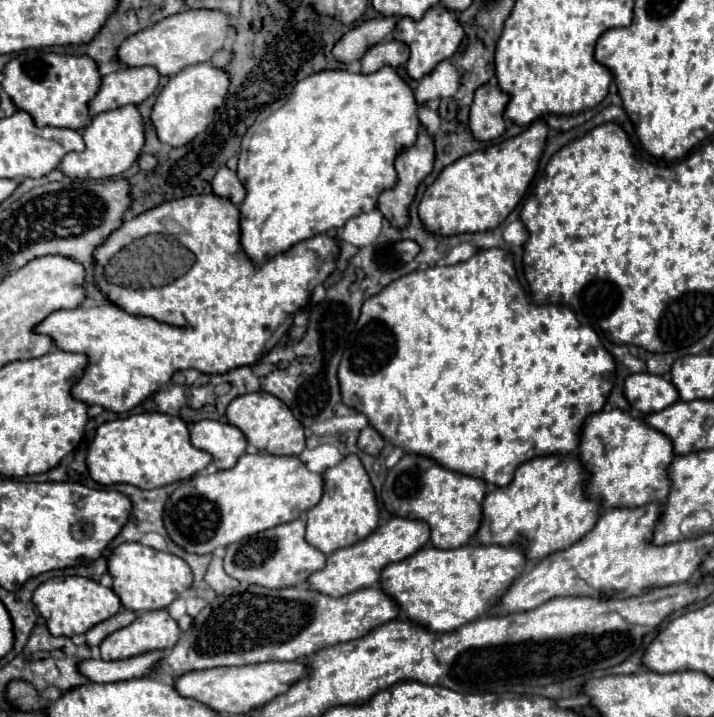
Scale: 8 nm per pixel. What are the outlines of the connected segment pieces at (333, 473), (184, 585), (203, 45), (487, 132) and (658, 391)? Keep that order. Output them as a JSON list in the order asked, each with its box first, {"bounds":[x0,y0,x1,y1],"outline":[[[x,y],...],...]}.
[{"bounds":[306,455,380,555],"outline":[[[346,455],[338,465],[326,469],[322,473],[322,479],[322,499],[306,511],[306,541],[322,553],[330,555],[332,551],[336,551],[336,547],[348,547],[348,543],[358,543],[360,539],[364,539],[364,535],[368,535],[368,531],[374,531],[380,511],[374,487],[356,455]]]},{"bounds":[108,543,192,611],"outline":[[[122,543],[108,557],[108,573],[112,575],[112,591],[120,597],[122,607],[130,611],[166,609],[180,593],[192,585],[192,571],[188,563],[172,553],[156,551],[142,543]]]},{"bounds":[116,11,232,77],"outline":[[[182,11],[124,39],[116,51],[116,57],[128,69],[150,65],[160,75],[172,77],[188,65],[210,61],[212,55],[224,45],[230,31],[232,27],[228,23],[228,15],[222,11]]]},{"bounds":[470,81,508,141],"outline":[[[494,81],[476,89],[472,107],[470,107],[470,131],[476,141],[492,141],[498,139],[506,125],[504,125],[504,109],[508,103],[508,95],[500,91]]]},{"bounds":[624,373,678,415],"outline":[[[636,373],[626,377],[624,397],[628,399],[632,409],[640,411],[642,415],[648,415],[676,403],[678,391],[670,381],[662,379],[660,375]]]}]

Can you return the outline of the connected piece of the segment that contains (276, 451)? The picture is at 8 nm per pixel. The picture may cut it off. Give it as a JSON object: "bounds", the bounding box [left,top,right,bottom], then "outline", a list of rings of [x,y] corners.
{"bounds":[226,391,306,455],"outline":[[[264,391],[246,393],[232,399],[226,409],[226,419],[230,425],[238,427],[246,435],[246,439],[260,451],[268,451],[272,455],[300,455],[306,447],[302,423],[292,415],[292,411],[288,411],[286,403],[280,403],[280,399]]]}

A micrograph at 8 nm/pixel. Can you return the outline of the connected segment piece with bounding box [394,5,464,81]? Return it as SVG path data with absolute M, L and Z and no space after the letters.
M440 5L428 9L420 21L402 17L394 29L394 39L406 43L410 49L410 59L408 59L406 71L408 71L408 77L416 79L416 81L422 79L426 73L430 73L440 61L452 57L456 53L462 37L464 37L464 31L462 31L460 23L456 21L456 17L452 15L452 11L444 11L444 7L440 7Z

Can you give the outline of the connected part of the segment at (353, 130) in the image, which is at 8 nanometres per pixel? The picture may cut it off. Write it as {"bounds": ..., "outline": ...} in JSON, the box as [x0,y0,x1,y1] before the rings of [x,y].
{"bounds":[236,67,420,265],"outline":[[[382,67],[380,71],[370,73],[370,75],[348,73],[348,71],[320,71],[320,73],[314,73],[314,75],[306,77],[306,79],[302,79],[302,81],[298,81],[294,91],[286,99],[276,101],[270,107],[266,107],[258,115],[254,125],[242,137],[238,169],[236,169],[238,179],[246,187],[246,197],[240,203],[238,211],[240,211],[240,243],[242,243],[242,249],[248,255],[248,259],[254,265],[264,265],[268,259],[276,257],[278,253],[288,251],[292,245],[296,245],[296,243],[300,243],[304,239],[310,239],[310,237],[324,235],[324,233],[330,233],[334,229],[340,229],[340,227],[344,227],[344,223],[350,217],[356,217],[360,213],[364,213],[364,211],[372,211],[376,207],[380,191],[384,191],[384,189],[392,187],[392,183],[396,183],[396,173],[394,173],[396,155],[404,147],[412,147],[412,143],[416,143],[418,127],[420,127],[416,109],[418,109],[418,105],[416,105],[412,89],[398,77],[398,73],[392,67]]]}

